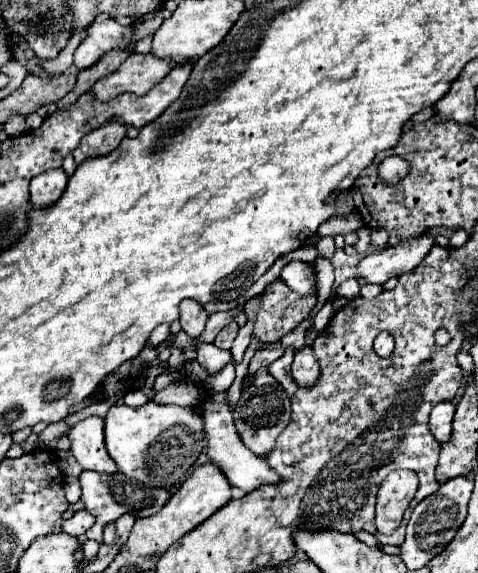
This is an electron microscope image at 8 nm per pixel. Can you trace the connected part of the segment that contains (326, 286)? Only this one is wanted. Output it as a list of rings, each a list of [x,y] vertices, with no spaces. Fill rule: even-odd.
[[[318,258],[314,263],[317,278],[317,304],[313,313],[317,313],[332,296],[334,269],[328,259]]]

